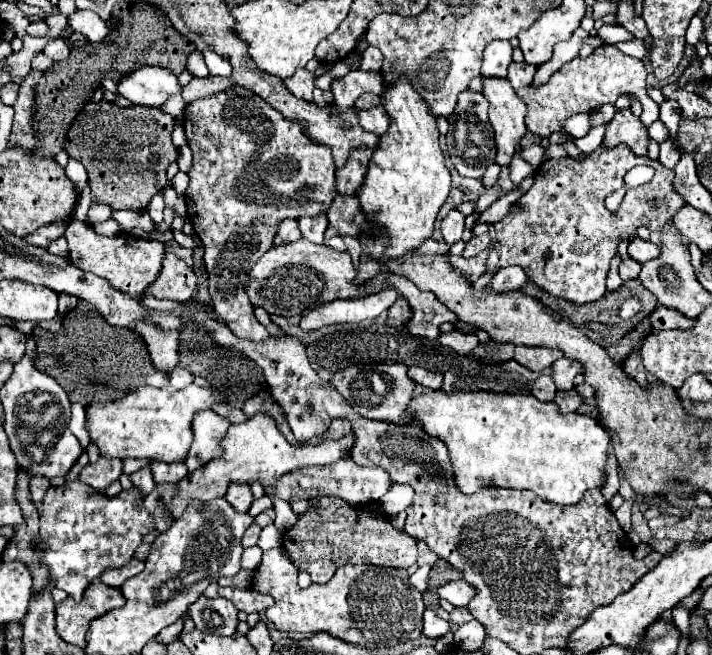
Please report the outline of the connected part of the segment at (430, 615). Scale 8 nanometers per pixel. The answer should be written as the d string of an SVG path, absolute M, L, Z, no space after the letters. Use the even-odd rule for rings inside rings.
M434 610L424 612L424 636L428 638L442 638L446 632L450 632L450 624L442 618L438 618L438 614Z

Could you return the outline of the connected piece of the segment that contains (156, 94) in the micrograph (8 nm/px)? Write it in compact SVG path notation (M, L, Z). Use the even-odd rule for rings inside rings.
M142 66L116 84L118 96L142 106L160 106L180 90L178 78L172 72L166 72L166 68L158 66Z

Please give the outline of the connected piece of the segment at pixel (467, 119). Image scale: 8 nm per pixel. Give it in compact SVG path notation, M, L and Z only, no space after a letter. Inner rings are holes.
M466 88L464 92L458 94L458 104L456 104L452 116L448 118L448 122L450 122L450 128L446 134L446 144L448 144L448 152L450 152L450 160L452 160L454 168L458 170L460 176L482 178L484 170L490 164L494 164L494 152L496 152L494 130L488 120L486 98L480 92Z

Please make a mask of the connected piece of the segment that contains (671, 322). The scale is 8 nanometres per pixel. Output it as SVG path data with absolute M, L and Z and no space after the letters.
M660 304L650 314L650 322L652 322L654 330L668 330L668 328L684 330L684 328L692 328L694 326L692 318L682 316L678 310L672 310L672 308L666 308L666 306L660 306Z

